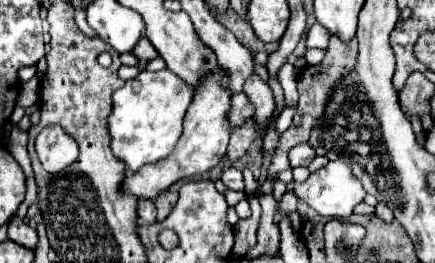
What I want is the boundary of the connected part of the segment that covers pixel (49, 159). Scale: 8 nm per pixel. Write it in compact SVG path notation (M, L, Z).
M60 125L45 127L36 138L35 146L39 160L52 175L66 169L78 157L76 141Z

